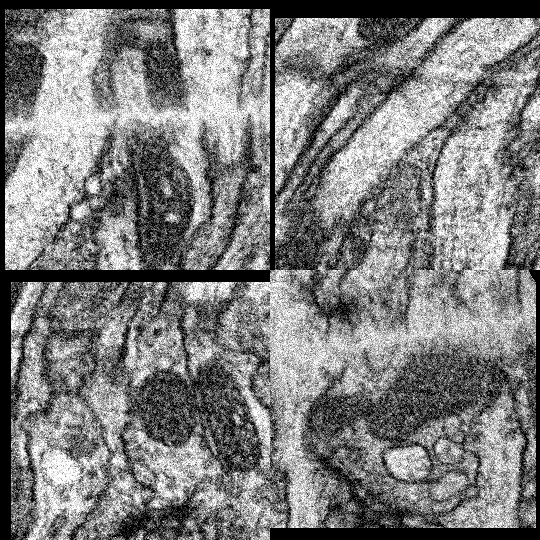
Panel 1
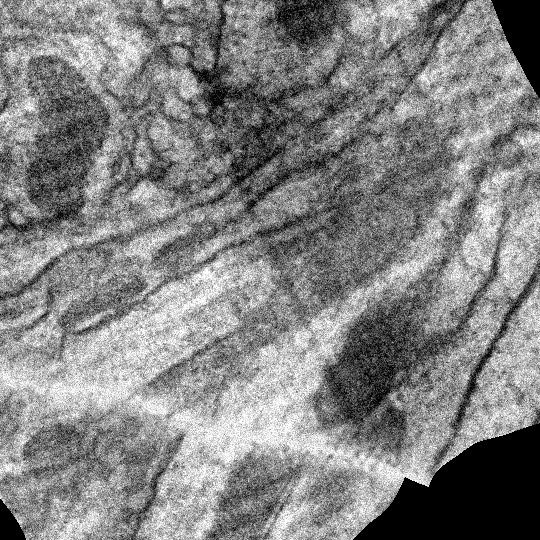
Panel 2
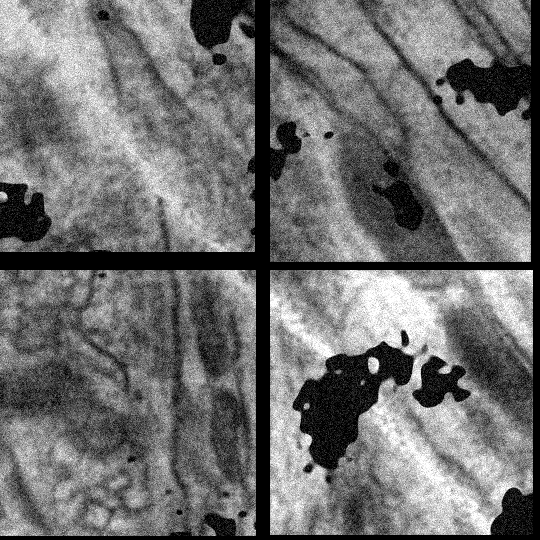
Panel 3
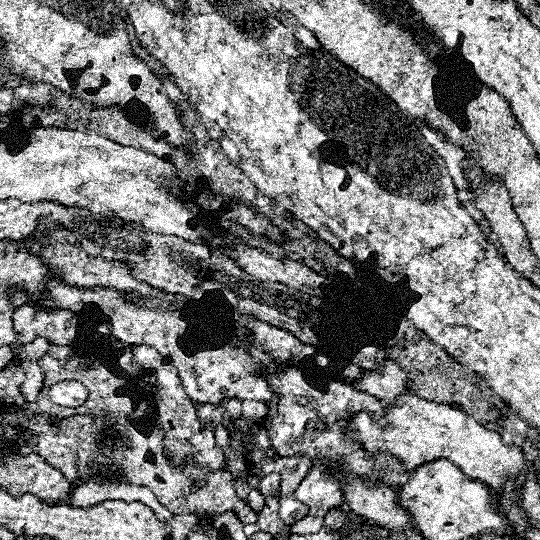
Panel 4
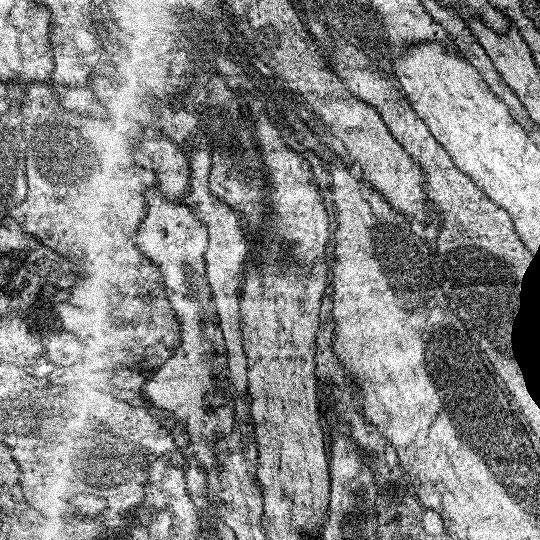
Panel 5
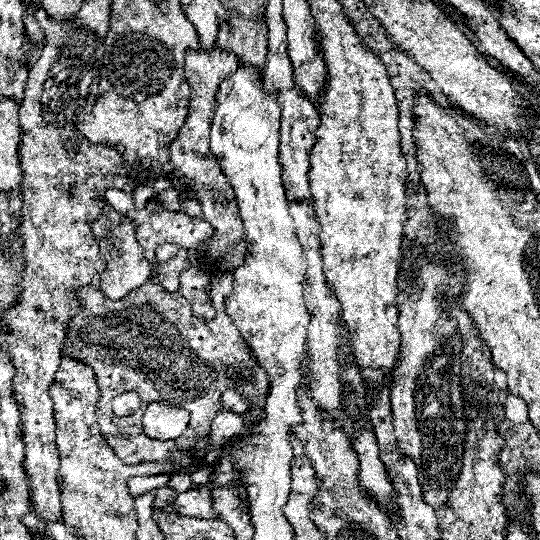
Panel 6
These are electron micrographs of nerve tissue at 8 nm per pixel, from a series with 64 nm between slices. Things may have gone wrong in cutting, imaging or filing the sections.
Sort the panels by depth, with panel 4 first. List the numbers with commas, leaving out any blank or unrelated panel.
4, 3, 2, 5, 6, 1

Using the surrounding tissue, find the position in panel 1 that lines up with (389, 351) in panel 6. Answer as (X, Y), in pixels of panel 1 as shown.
(213, 160)

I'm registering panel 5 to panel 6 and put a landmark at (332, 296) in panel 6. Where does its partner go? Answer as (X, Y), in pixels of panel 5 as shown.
(257, 392)

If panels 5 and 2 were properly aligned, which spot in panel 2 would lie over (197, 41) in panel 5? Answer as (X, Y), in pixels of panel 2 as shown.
(473, 95)

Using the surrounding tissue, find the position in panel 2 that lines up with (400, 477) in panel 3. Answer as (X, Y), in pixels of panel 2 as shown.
(106, 465)

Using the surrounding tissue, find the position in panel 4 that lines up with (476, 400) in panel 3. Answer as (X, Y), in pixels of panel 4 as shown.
(189, 6)

